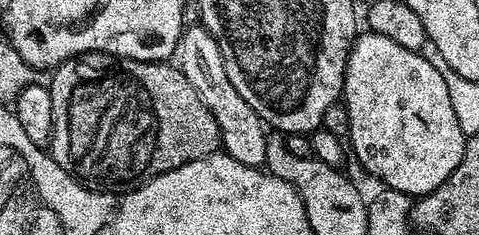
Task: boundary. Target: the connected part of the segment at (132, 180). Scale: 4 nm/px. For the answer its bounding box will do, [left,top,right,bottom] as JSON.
[47,50,222,192]

